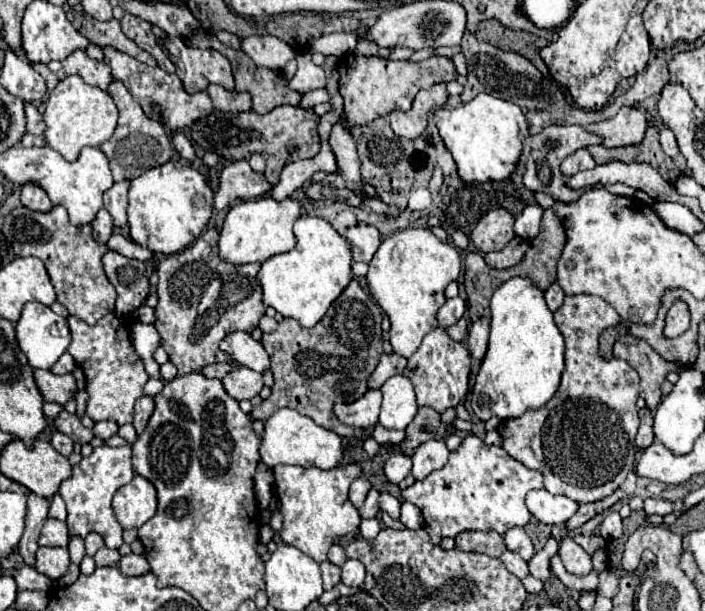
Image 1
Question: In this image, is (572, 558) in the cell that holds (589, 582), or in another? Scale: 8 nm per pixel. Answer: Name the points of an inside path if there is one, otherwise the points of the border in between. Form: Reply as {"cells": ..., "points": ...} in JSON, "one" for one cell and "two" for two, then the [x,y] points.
{"cells":"two","points":[[558,554],[560,560],[563,562],[564,568],[573,575],[585,576],[590,574],[590,572],[594,570]]}

